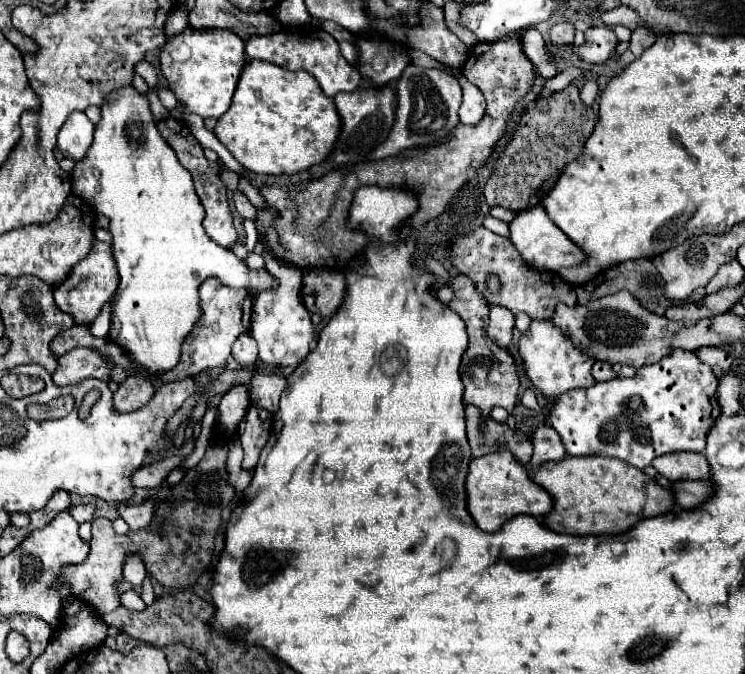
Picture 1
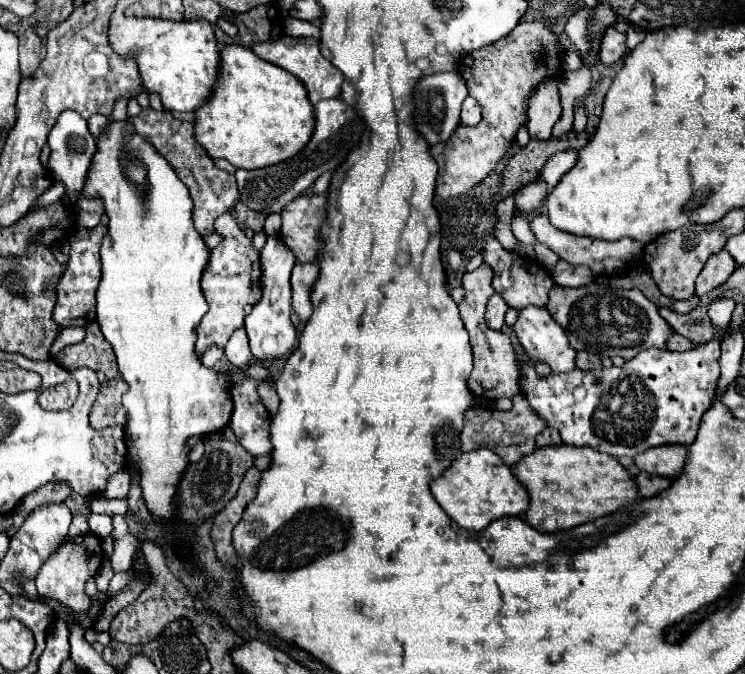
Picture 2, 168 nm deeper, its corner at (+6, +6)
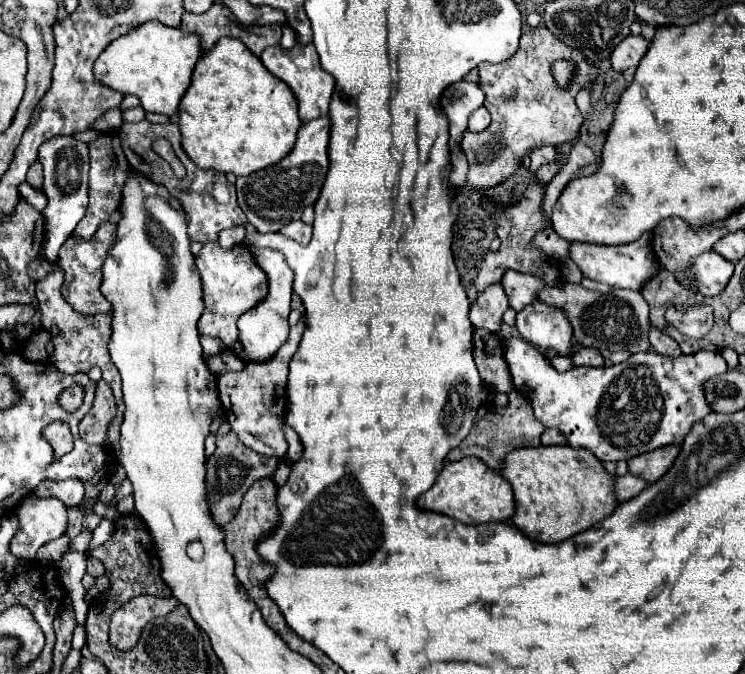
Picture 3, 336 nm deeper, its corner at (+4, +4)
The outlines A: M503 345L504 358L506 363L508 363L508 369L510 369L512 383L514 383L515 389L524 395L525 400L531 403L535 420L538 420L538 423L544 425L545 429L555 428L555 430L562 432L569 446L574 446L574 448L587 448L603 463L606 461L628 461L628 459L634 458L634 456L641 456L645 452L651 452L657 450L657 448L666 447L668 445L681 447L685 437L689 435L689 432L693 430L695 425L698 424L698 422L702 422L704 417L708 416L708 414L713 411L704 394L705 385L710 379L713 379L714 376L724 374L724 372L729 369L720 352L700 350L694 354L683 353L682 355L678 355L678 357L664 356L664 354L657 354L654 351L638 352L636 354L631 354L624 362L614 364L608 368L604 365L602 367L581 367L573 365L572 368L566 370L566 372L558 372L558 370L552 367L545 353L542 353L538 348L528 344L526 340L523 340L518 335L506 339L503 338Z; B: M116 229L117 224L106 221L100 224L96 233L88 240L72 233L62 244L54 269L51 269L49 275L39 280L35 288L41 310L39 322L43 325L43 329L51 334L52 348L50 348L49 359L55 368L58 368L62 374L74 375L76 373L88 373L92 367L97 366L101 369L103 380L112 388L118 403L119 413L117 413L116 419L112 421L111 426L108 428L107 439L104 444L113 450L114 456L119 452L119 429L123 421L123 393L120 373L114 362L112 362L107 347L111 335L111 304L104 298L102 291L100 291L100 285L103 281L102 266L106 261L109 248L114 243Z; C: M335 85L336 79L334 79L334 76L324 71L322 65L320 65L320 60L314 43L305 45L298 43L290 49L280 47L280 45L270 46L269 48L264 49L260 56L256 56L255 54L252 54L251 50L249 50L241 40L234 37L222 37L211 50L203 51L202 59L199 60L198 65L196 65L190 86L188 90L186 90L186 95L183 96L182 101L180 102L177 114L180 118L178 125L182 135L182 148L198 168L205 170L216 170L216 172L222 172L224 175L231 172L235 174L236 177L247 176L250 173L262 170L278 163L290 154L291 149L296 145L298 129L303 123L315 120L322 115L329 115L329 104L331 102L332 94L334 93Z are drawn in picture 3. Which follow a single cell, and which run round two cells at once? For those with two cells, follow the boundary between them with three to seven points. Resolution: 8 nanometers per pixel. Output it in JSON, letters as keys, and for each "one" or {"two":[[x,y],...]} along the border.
{"A":"one","B":{"two":[[58,262],[64,275],[62,296],[79,314],[110,313]]},"C":{"two":[[259,56],[261,63],[292,92],[292,95],[297,100],[298,115],[302,123]]}}

